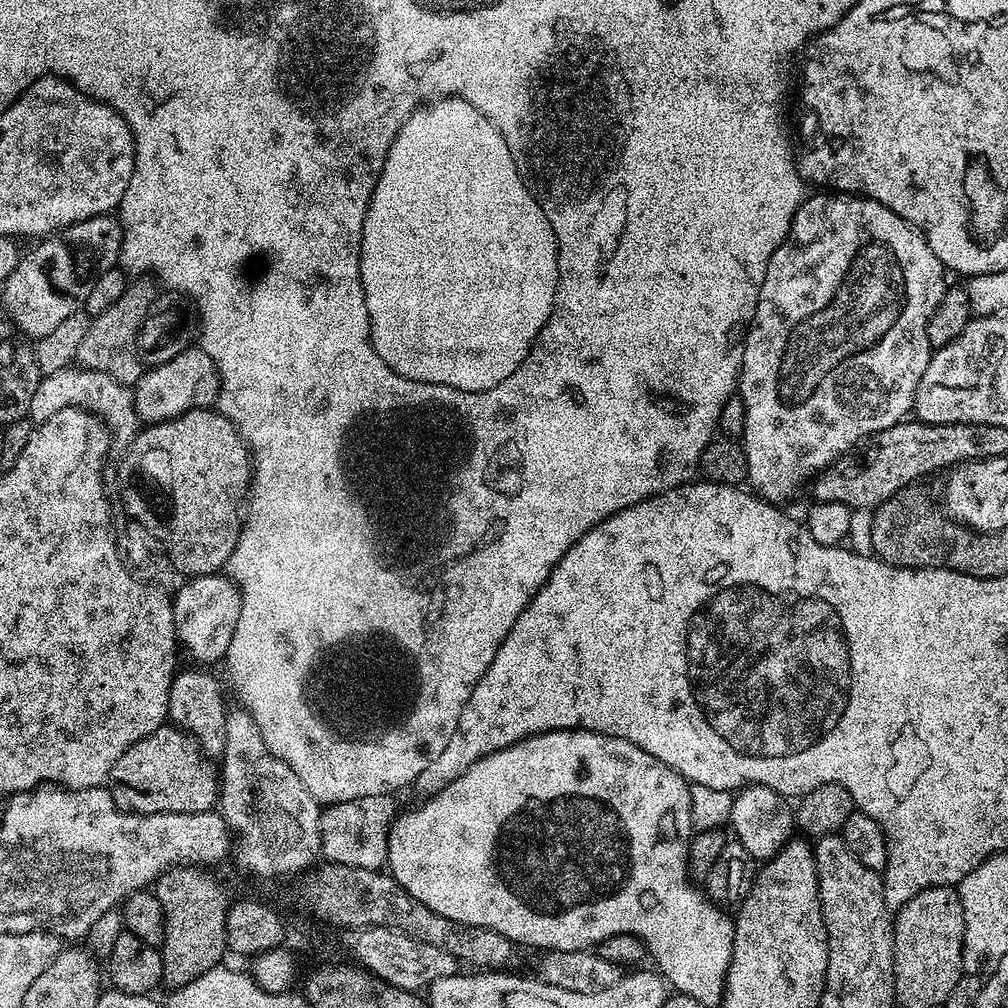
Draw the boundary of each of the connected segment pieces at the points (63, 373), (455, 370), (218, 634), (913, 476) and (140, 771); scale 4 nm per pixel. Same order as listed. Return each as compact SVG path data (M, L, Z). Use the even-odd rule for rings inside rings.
M69 366L58 370L58 374L41 376L38 390L34 390L34 398L30 401L27 417L33 422L46 418L54 418L58 410L67 408L85 408L103 420L109 433L117 445L127 446L140 433L142 421L136 412L136 404L132 400L131 387L114 382L110 374L92 372L89 368Z
M446 96L425 103L398 130L386 154L382 174L374 186L374 194L366 210L360 247L360 277L374 350L378 358L382 358L382 362L386 362L386 366L390 366L390 370L394 370L402 378L481 392L490 390L490 386L498 386L498 382L506 382L506 378L510 378L510 374L514 374L514 370L522 366L522 362L532 351L536 336L542 326L548 324L552 304L556 300L558 246L554 230L546 214L542 214L542 206L538 206L518 174L518 166L514 166L514 158L510 158L510 146L506 146L506 138L502 138L494 122L490 122L490 118L486 118L486 114L482 114L482 110L478 110L468 100L463 100L460 96Z
M224 574L193 576L183 583L172 596L176 639L179 647L188 651L188 656L192 659L189 661L200 666L212 666L208 664L215 662L216 652L227 653L230 638L234 638L238 614L242 614L240 587Z
M915 418L890 426L869 436L855 450L848 452L811 481L810 489L819 502L842 502L853 510L874 510L896 492L915 485L919 476L932 472L940 464L939 424L921 424Z
M166 722L154 734L146 734L142 742L134 742L110 770L106 781L119 808L142 814L211 813L217 807L220 777L214 764L200 749L200 744L181 728Z

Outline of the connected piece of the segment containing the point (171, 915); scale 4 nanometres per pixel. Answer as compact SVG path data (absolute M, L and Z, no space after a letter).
M177 866L168 869L160 875L159 880L154 885L154 891L158 902L162 902L162 914L166 922L166 934L164 943L160 945L160 956L164 959L164 979L165 985L169 989L175 990L194 982L206 970L217 967L220 960L228 952L228 943L226 942L226 914L230 897L224 893L224 888L220 885L220 880L209 869L204 866Z

